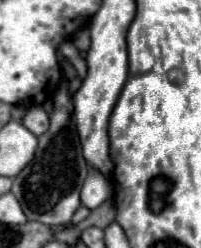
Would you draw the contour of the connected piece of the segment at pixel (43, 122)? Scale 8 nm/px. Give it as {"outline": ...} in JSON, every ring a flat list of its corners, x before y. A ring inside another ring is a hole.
{"outline":[[31,106,27,108,25,116,21,118,21,124,29,128,35,136,41,136,49,128,49,116,43,106]]}

